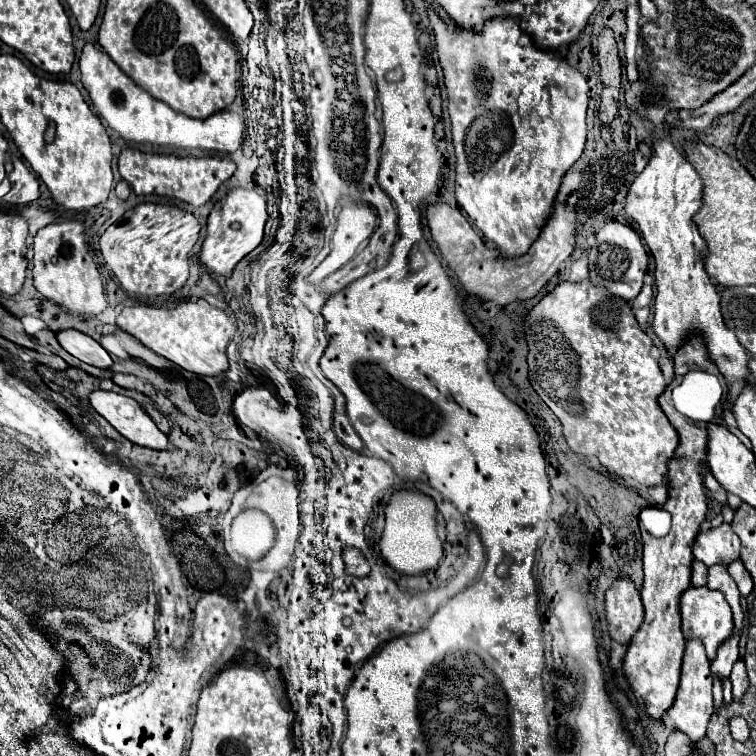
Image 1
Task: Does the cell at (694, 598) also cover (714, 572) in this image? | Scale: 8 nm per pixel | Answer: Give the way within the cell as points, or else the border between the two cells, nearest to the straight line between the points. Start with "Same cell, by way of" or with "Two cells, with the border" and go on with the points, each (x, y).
Two cells, with the border (707, 586), (711, 588), (712, 591), (720, 591), (720, 593), (724, 594), (724, 597), (727, 599), (728, 605), (730, 606), (732, 612), (735, 630)

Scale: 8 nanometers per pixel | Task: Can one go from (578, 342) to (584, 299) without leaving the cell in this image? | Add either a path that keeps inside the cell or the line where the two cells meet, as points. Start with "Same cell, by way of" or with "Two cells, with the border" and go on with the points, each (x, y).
Same cell, by way of (570, 321)

